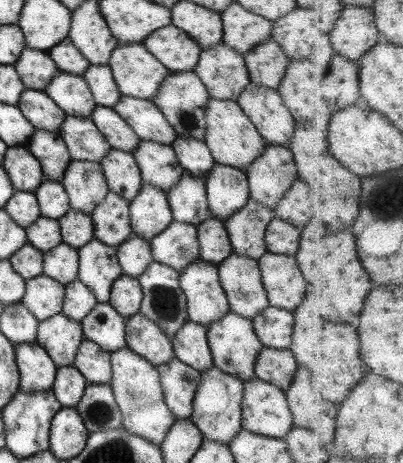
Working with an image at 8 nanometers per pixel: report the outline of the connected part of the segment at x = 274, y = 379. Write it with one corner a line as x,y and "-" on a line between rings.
262,347
254,364
255,378
285,391
298,367
291,354
288,348
275,350

